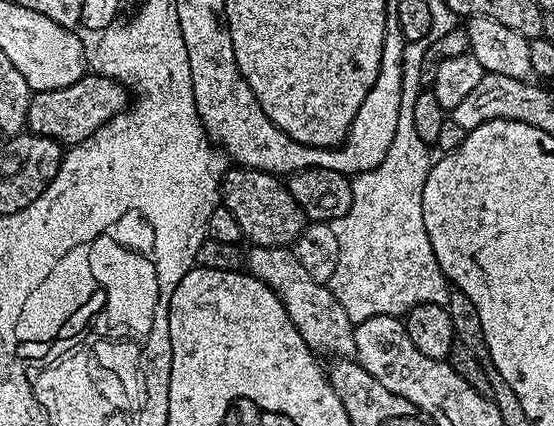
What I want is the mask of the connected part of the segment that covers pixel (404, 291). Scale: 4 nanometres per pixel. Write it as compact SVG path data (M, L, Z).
M427 39L421 41L413 41L407 43L403 48L403 88L401 89L401 113L397 121L397 133L393 137L393 145L389 145L389 153L385 157L385 161L381 161L379 167L374 167L371 171L364 171L363 174L354 176L351 188L353 189L353 205L349 209L349 213L345 213L340 219L334 220L331 223L333 233L337 233L337 249L339 256L337 257L337 269L333 273L329 284L331 292L335 295L336 301L345 309L347 316L353 321L360 319L368 319L374 315L393 315L396 317L406 316L411 308L415 307L420 302L426 303L441 303L446 304L447 287L449 288L449 280L443 274L443 270L439 267L437 257L433 253L433 245L429 241L429 233L425 233L425 217L423 216L423 194L425 193L425 181L429 177L433 166L433 155L430 155L428 144L421 141L421 137L417 137L417 128L413 125L413 105L417 101L421 84L419 78L423 75L423 54L427 51L429 45Z

